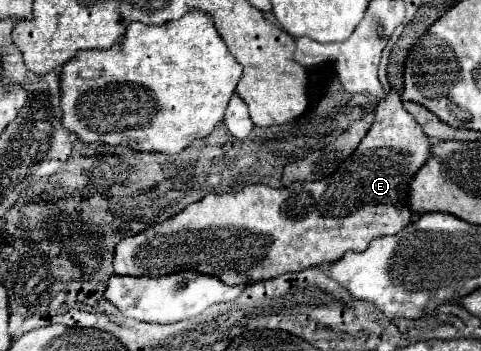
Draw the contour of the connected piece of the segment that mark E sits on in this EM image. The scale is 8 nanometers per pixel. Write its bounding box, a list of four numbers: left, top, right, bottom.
[113,91,431,285]

